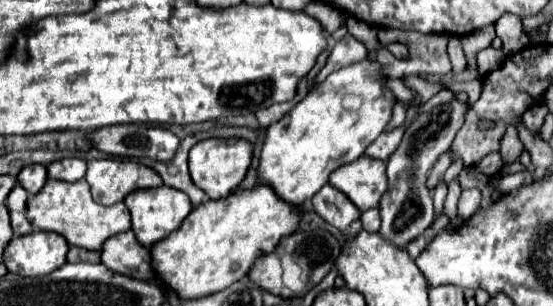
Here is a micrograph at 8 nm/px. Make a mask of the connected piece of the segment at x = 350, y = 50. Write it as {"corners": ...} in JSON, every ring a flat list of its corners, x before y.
{"corners":[[347,33,339,43,335,43,335,47,331,49,329,57,327,57,327,65,321,69,321,73,317,75,317,81,315,83,321,83,329,73,353,63,353,61,361,61,367,57,367,49,365,45,351,37,351,33]]}

